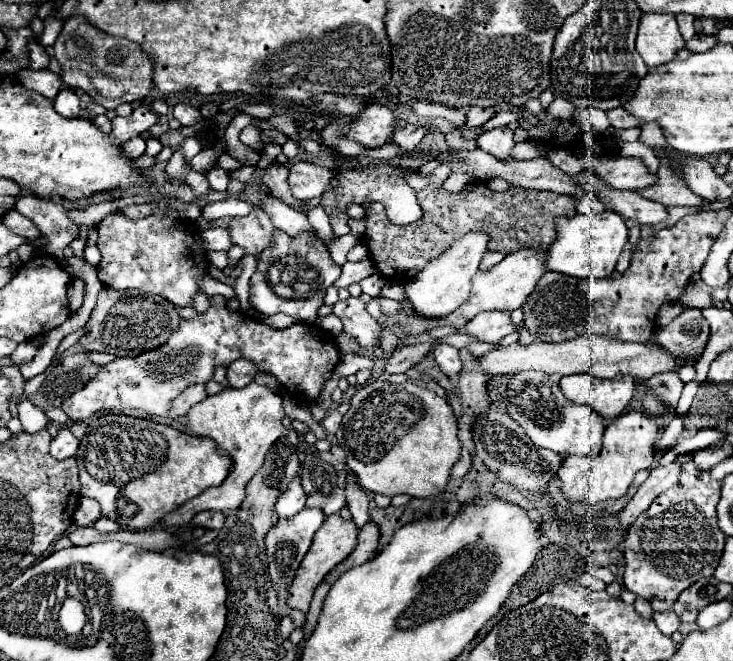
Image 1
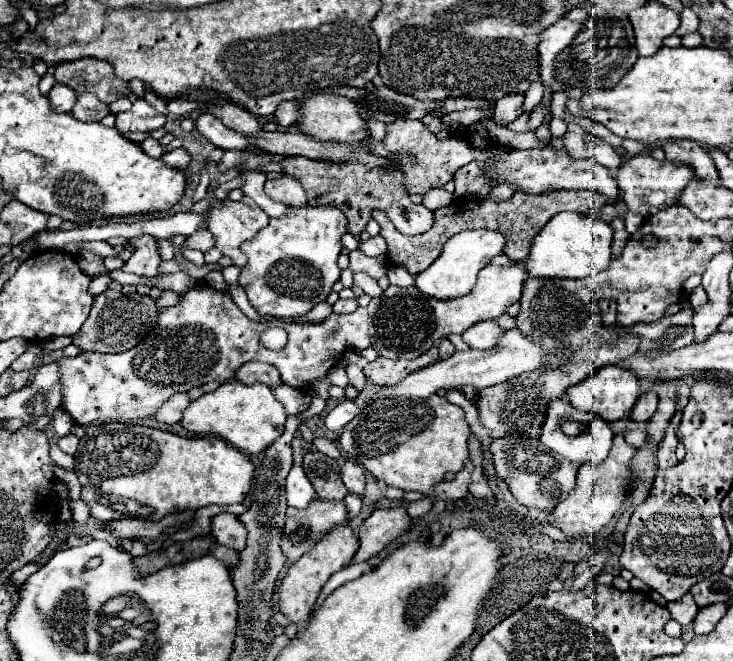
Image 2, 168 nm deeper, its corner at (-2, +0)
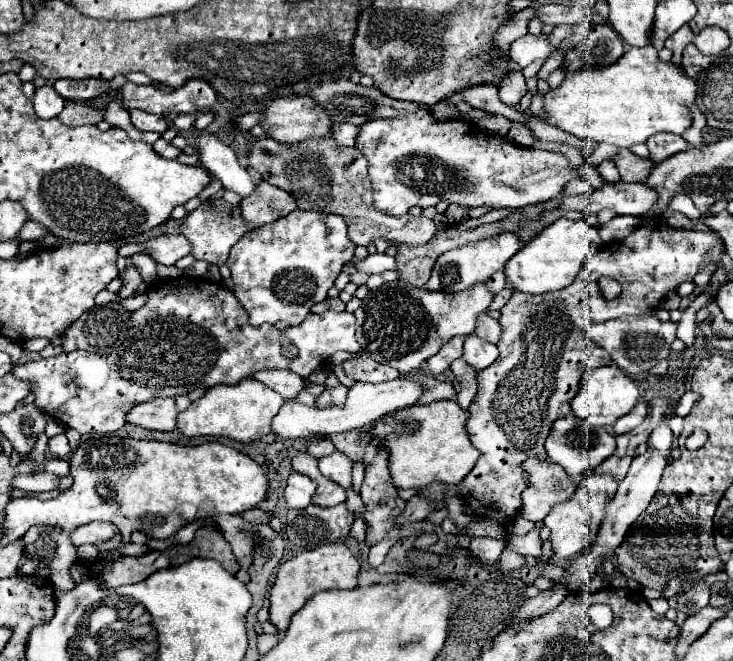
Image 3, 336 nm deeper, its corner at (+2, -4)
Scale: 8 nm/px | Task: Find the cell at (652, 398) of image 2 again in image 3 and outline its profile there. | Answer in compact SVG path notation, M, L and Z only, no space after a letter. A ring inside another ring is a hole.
M641 401L637 405L637 409L633 409L633 413L629 413L629 417L621 417L621 421L617 421L613 425L613 433L615 435L623 435L623 433L629 433L631 429L635 429L647 415L647 405Z

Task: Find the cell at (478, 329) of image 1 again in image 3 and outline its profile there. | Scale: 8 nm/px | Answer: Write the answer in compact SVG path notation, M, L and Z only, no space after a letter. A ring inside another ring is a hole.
M477 335L465 337L465 347L463 347L463 361L471 365L473 369L485 369L489 367L495 359L499 357L497 345L481 341Z

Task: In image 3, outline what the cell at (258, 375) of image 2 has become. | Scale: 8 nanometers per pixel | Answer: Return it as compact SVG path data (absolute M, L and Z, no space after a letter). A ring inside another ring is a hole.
M257 371L253 377L265 383L269 389L277 391L283 399L295 399L297 393L305 387L305 379L293 371Z

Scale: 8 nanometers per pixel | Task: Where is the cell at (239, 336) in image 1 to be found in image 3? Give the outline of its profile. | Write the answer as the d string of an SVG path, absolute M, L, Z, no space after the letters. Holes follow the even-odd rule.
M185 277L171 279L171 281L165 281L165 283L159 285L159 287L155 287L155 285L149 287L149 289L145 291L145 295L147 295L147 303L145 303L141 309L133 311L131 317L129 317L129 331L127 331L127 337L125 337L125 357L123 357L123 355L117 355L117 353L111 353L109 357L101 357L101 355L89 353L89 351L71 351L71 353L61 353L61 355L55 355L55 357L49 357L49 359L37 359L37 361L29 361L29 363L25 363L25 365L15 365L15 367L13 367L13 375L15 375L17 379L27 379L27 381L33 381L33 383L37 385L33 393L35 393L35 405L37 405L39 409L43 409L43 411L45 411L47 415L51 415L53 419L65 423L67 427L77 429L81 435L107 435L107 433L113 433L113 431L117 431L117 429L121 429L121 427L125 425L125 413L129 411L129 407L133 407L135 403L141 403L141 401L149 401L149 399L153 399L153 397L177 397L177 395L187 395L187 393L193 391L195 387L197 387L197 389L199 389L199 387L201 387L201 389L209 389L209 387L219 385L219 383L229 383L229 385L233 385L233 383L239 383L241 379L251 377L253 373L257 373L257 371L261 371L261 369L289 369L289 371L293 371L293 373L299 373L301 377L309 377L309 373L311 373L313 369L317 369L319 365L325 365L325 361L327 361L333 353L337 353L337 351L359 353L359 351L361 351L361 345L359 345L357 339L355 339L355 315L353 315L353 313L347 313L347 311L343 311L343 313L325 311L325 313L319 313L319 315L317 315L317 313L309 313L301 325L293 325L293 327L289 327L289 329L285 329L285 331L279 331L279 329L275 329L273 325L251 327L249 321L247 321L247 313L245 313L245 309L241 307L241 303L237 301L237 297L235 297L229 289L225 289L223 285L219 285L219 283L207 283L205 279L189 279L189 281L185 281ZM281 335L295 341L295 345L297 345L297 349L299 349L299 357L297 357L295 361L287 361L287 359L281 355L281 347L277 345L277 341L281 339Z

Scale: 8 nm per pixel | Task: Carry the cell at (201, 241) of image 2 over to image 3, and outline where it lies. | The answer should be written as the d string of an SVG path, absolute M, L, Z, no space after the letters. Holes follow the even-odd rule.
M159 235L145 243L127 243L119 247L119 257L131 257L135 253L145 253L161 265L175 265L181 257L189 255L189 241L183 235Z

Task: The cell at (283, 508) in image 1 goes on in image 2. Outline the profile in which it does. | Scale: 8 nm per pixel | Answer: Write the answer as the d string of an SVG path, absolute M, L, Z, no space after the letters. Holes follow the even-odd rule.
M303 439L292 440L293 465L287 475L287 505L297 509L305 509L309 501L315 499L315 489L303 471L303 444L305 444Z

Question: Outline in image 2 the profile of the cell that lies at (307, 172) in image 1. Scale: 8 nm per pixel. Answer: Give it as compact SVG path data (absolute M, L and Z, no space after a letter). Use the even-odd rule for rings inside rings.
M281 175L275 179L267 179L265 193L269 193L275 201L281 201L285 205L293 207L305 207L307 205L307 193L297 177Z

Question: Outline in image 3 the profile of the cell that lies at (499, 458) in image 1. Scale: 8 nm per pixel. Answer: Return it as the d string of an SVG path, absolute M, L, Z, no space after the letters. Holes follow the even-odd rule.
M531 459L525 463L529 473L529 487L525 489L523 507L519 515L529 521L543 521L553 505L569 501L575 493L571 477L555 463Z

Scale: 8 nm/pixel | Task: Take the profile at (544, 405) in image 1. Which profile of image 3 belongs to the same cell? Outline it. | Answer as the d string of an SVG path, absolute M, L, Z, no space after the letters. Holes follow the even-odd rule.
M571 415L571 417L563 417L563 419L555 421L553 431L547 437L547 441L545 441L545 449L547 449L549 459L553 463L561 465L571 477L587 475L587 473L593 473L593 469L597 465L601 465L607 457L613 455L613 451L615 451L615 437L609 433L609 429L593 427L587 421L581 421L579 417Z

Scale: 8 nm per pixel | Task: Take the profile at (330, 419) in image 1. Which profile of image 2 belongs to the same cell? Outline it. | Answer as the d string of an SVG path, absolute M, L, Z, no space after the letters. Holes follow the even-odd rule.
M345 399L345 401L341 401L333 411L329 411L329 415L325 417L325 427L327 427L329 431L339 433L357 413L359 413L359 407L357 407L353 401Z

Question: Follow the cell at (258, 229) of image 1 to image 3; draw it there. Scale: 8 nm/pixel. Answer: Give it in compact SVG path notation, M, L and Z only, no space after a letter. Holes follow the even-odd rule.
M209 199L203 205L199 205L193 213L189 213L183 223L181 223L181 235L187 237L189 245L191 245L191 255L195 259L203 259L207 263L215 263L215 265L223 265L229 257L231 247L249 231L249 227L245 227L245 221L241 217L239 207L229 205L223 199Z

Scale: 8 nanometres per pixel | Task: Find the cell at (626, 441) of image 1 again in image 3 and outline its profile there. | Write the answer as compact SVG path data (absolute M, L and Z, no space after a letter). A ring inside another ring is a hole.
M591 473L579 485L573 499L569 499L567 503L555 505L549 511L549 515L543 519L543 523L551 531L549 541L551 541L551 547L553 547L553 555L557 559L569 559L573 555L579 555L595 541L595 537L599 533L599 527L603 523L603 517L605 517L605 507L613 499L615 491L617 491L617 483L615 483L615 479L611 479L611 475Z

